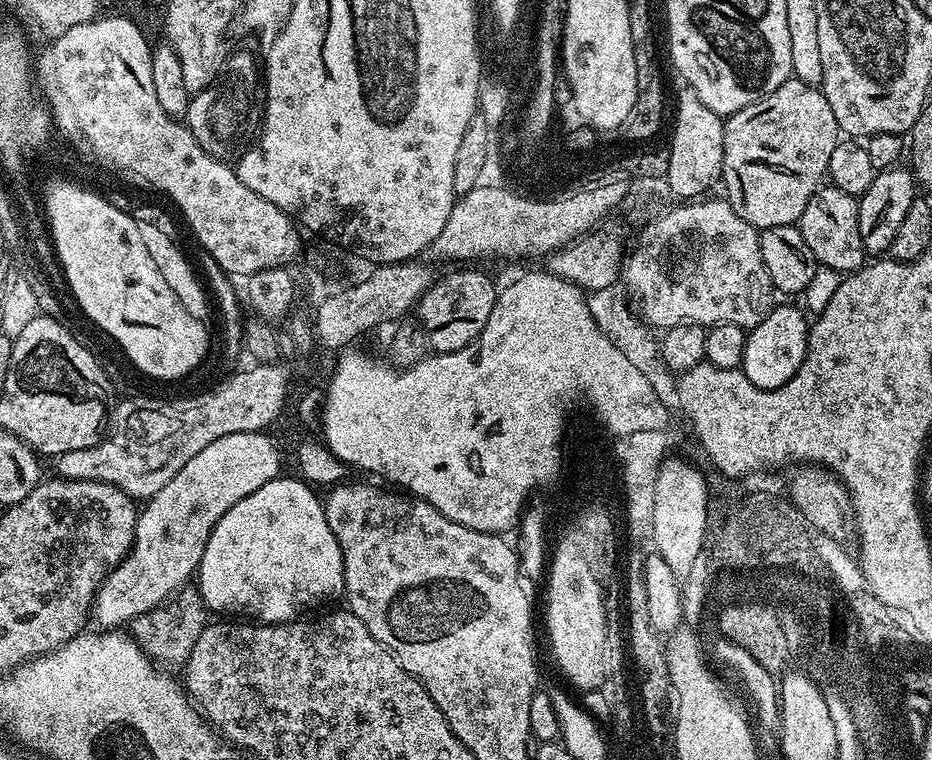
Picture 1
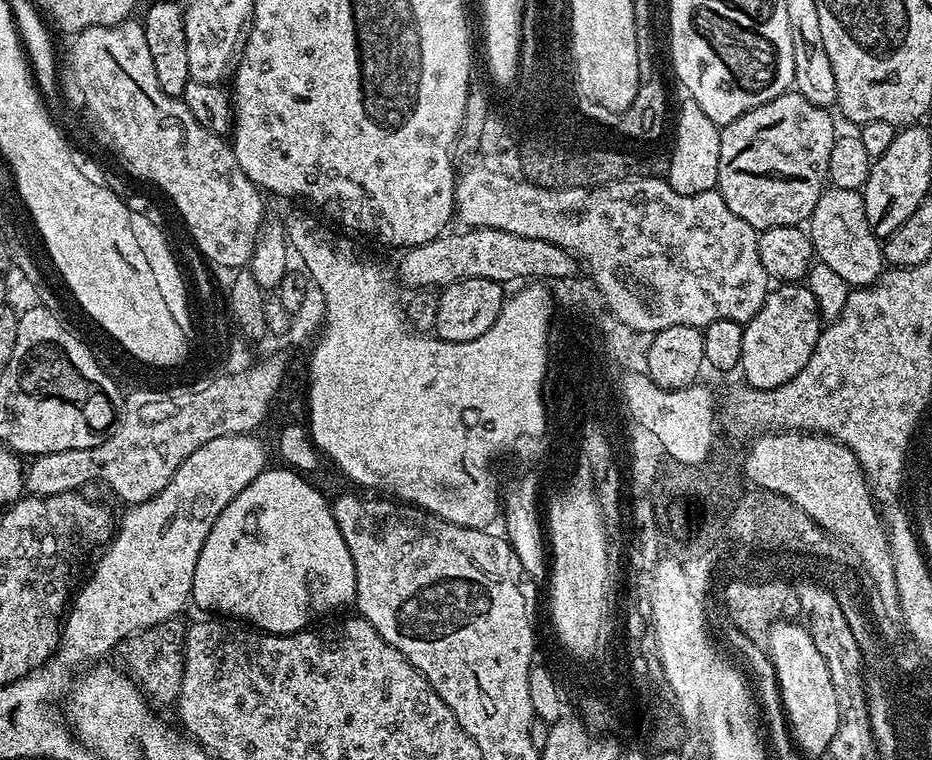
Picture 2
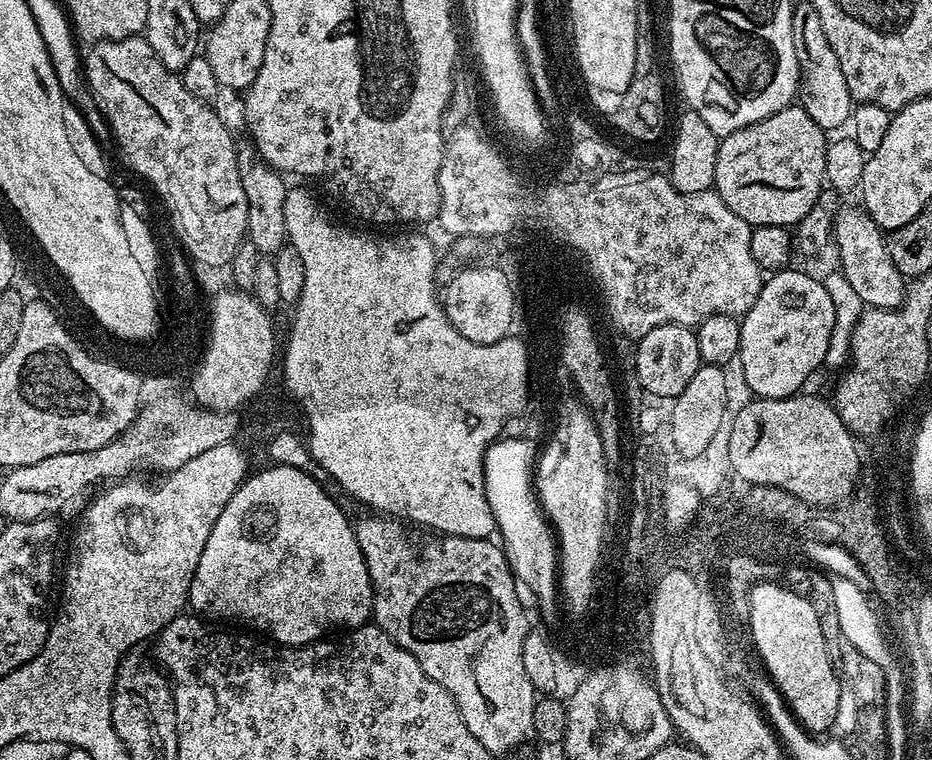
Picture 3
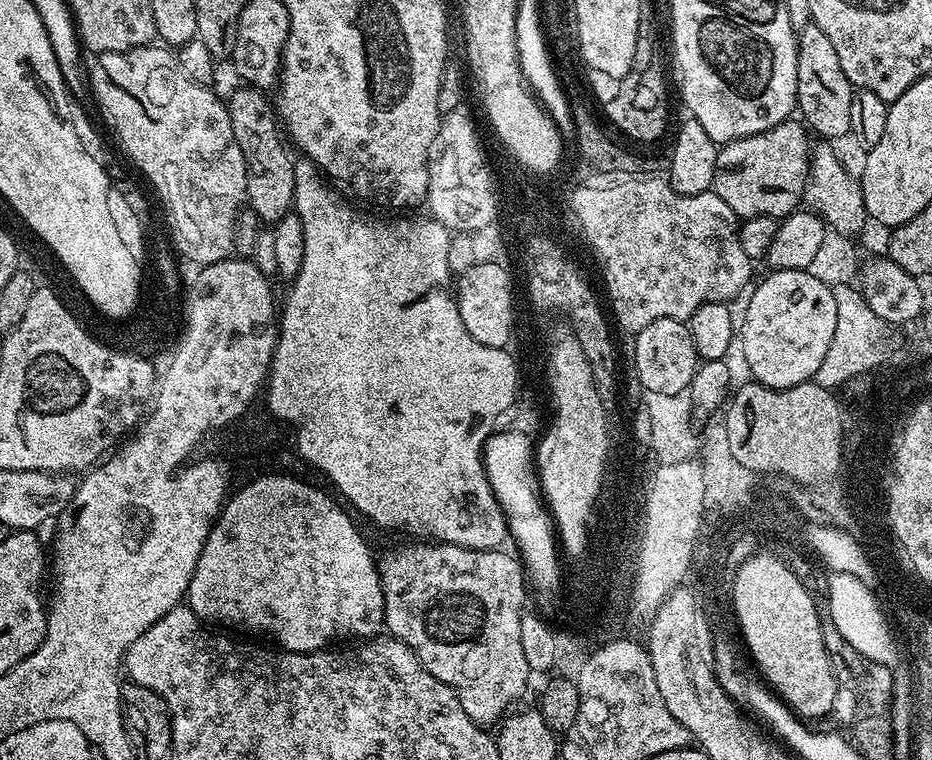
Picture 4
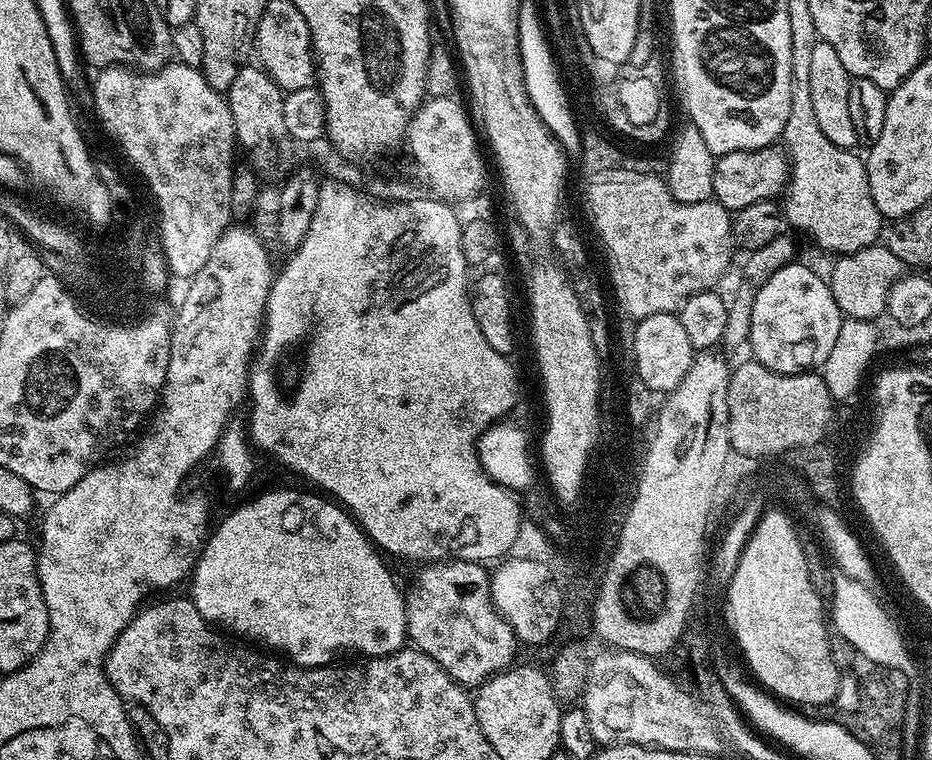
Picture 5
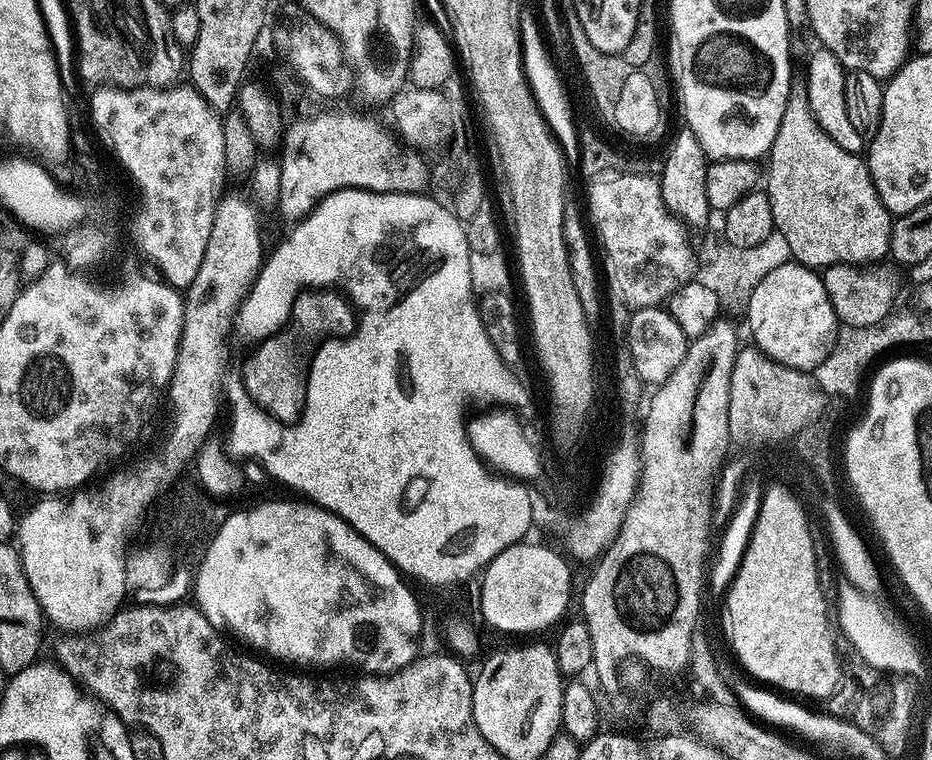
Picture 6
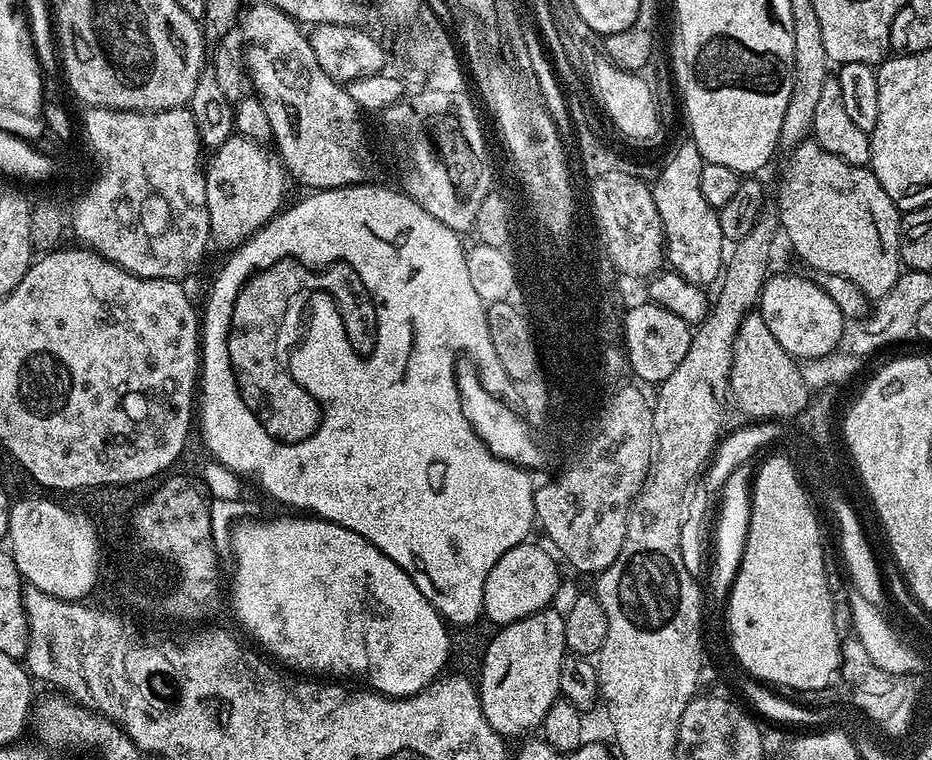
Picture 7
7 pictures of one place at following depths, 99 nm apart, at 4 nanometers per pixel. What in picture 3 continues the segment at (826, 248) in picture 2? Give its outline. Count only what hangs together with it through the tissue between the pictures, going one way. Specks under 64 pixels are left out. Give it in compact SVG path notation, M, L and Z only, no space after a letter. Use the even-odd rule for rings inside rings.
M843 207L834 218L832 242L839 250L840 271L865 307L897 308L904 300L905 279L890 261L883 231L864 209L856 208Z

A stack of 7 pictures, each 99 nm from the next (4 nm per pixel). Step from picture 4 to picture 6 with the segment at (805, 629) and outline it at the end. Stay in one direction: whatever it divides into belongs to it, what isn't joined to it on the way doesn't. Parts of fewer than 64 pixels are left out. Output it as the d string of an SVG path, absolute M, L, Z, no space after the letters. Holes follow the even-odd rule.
M768 488L768 497L764 500L764 512L755 515L755 524L752 527L752 535L748 540L748 547L744 549L743 555L740 557L736 575L732 577L731 587L727 591L726 601L732 605L732 617L728 619L732 624L732 633L726 637L726 640L728 644L732 644L737 658L740 659L737 660L739 667L751 672L761 672L762 681L765 685L775 686L784 694L795 694L797 697L813 696L816 700L824 700L840 684L840 660L836 657L836 640L832 637L834 624L833 621L827 618L828 604L824 600L824 588L822 587L822 581L820 582L822 574L816 569L815 556L817 553L812 545L814 528L813 525L808 525L809 513L806 511L805 506L797 507L796 503L797 500L792 500L792 496L788 496L788 492L780 492L780 488Z

